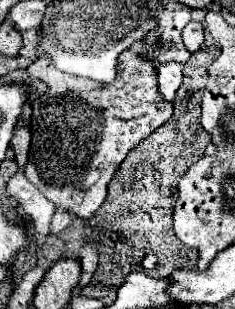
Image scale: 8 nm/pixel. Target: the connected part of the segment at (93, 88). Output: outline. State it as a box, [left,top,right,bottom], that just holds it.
[24,50,172,220]

